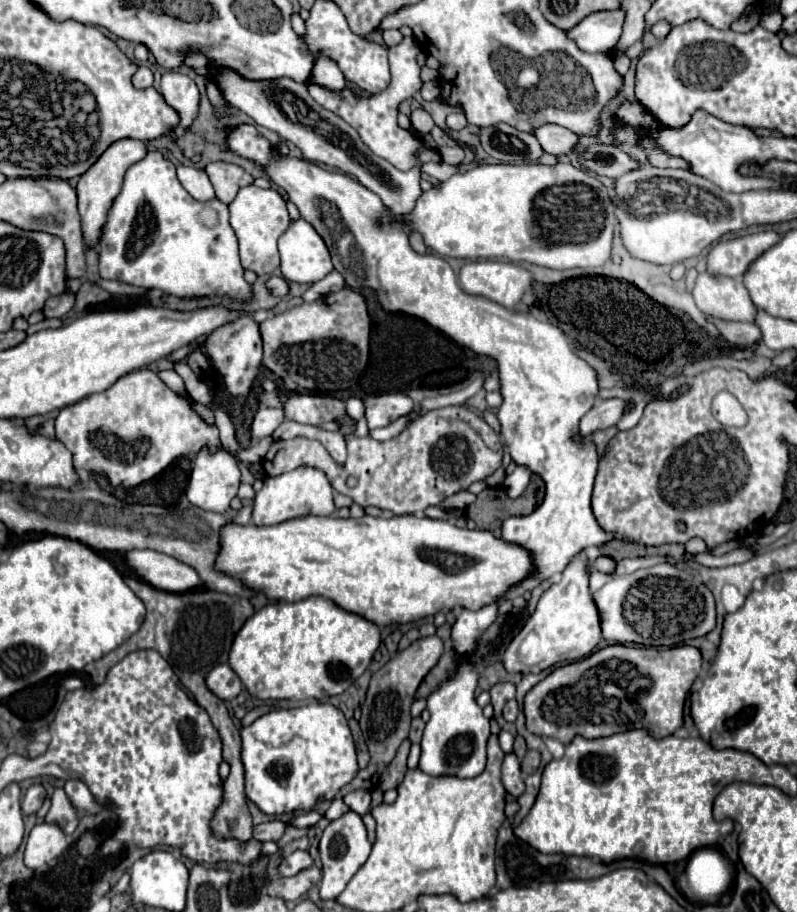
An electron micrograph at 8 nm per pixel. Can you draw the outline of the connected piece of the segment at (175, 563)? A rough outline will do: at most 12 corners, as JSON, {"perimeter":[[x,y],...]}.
{"perimeter":[[127,550],[127,566],[165,592],[187,592],[199,574],[155,550]]}

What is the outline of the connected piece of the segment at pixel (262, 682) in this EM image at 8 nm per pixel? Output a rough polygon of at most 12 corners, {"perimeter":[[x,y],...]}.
{"perimeter":[[327,598],[267,604],[229,664],[261,700],[345,692],[379,628]]}

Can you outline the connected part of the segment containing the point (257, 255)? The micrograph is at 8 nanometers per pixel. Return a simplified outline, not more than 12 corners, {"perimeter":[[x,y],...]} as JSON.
{"perimeter":[[245,186],[229,222],[245,270],[279,268],[291,218],[277,190]]}

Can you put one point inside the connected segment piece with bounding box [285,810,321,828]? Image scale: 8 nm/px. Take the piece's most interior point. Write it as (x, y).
(309, 818)

